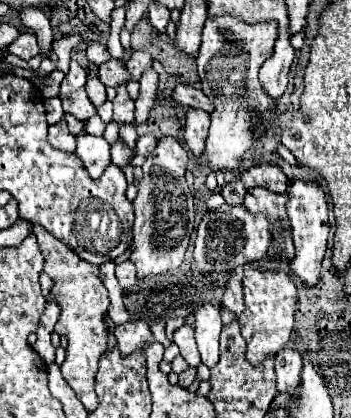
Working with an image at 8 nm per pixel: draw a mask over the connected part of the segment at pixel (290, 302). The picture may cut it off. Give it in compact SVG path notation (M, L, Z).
M254 264L244 266L244 312L240 314L242 338L246 340L246 358L256 366L264 358L282 350L292 332L298 292L294 280L286 272L272 272L266 268L258 268Z

